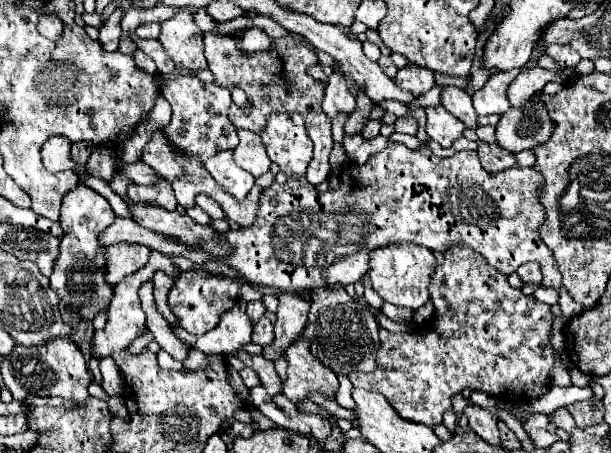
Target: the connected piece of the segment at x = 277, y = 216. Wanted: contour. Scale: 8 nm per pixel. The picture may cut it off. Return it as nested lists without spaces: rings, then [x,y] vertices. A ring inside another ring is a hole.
[[[271,113],[267,117],[265,129],[259,133],[263,139],[263,145],[267,147],[267,155],[285,171],[287,183],[273,185],[263,191],[261,209],[253,225],[241,227],[237,231],[227,231],[223,237],[231,245],[231,257],[225,259],[227,265],[235,267],[243,277],[247,277],[251,283],[263,285],[263,287],[275,287],[275,289],[315,289],[325,285],[349,285],[357,283],[367,271],[369,271],[369,253],[387,247],[391,243],[415,243],[423,245],[431,251],[445,253],[447,247],[453,243],[467,243],[475,251],[483,251],[483,243],[487,243],[487,231],[495,227],[495,215],[483,215],[483,219],[475,219],[483,207],[491,207],[491,211],[499,211],[507,199],[539,199],[539,175],[535,175],[535,169],[507,169],[501,173],[487,173],[475,151],[459,151],[451,157],[435,157],[429,147],[421,149],[409,149],[401,143],[389,141],[389,145],[371,155],[365,165],[351,163],[341,171],[341,185],[339,189],[331,189],[325,193],[319,193],[313,185],[305,179],[305,169],[313,156],[313,143],[305,131],[305,121],[299,113]],[[315,231],[331,231],[329,241],[323,241],[323,249],[317,253],[311,253],[309,241],[315,237]]]

